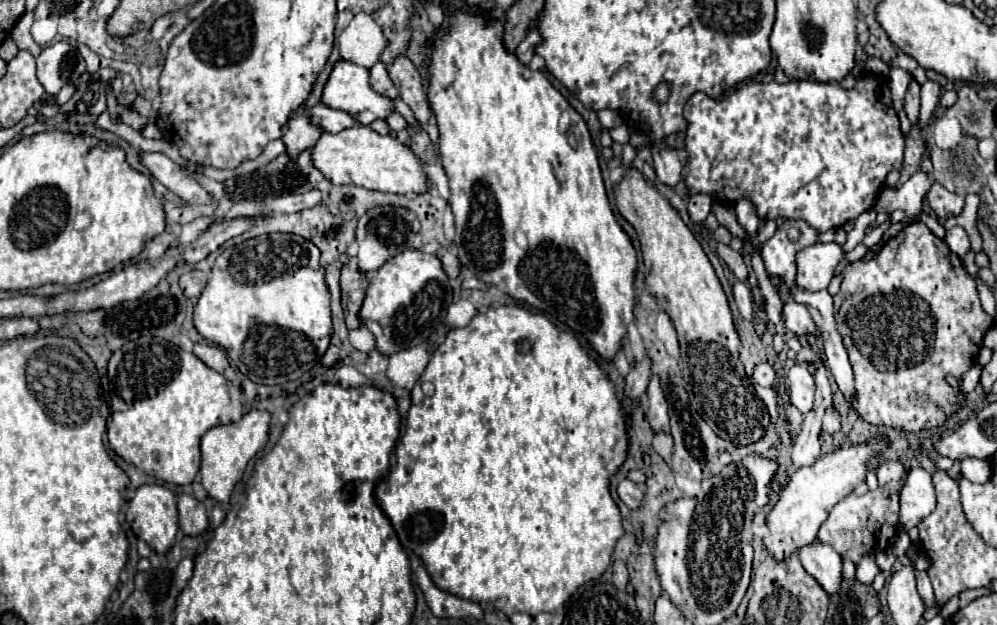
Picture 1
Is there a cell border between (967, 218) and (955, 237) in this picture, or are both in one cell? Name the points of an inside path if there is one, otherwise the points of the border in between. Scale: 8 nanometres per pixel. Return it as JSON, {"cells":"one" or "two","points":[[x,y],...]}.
{"cells":"two","points":[[946,230],[962,225],[962,228],[968,233],[971,250]]}

